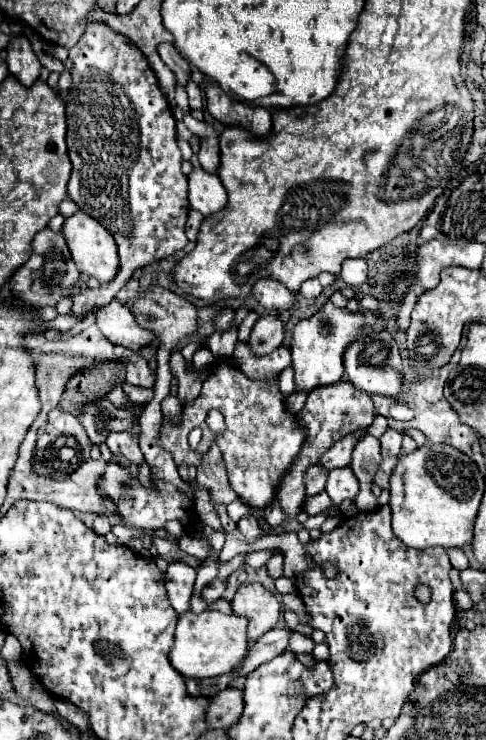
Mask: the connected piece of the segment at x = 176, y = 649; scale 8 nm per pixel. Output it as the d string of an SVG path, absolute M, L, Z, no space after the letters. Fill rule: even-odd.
M205 610L203 614L187 612L179 616L175 642L169 650L171 666L181 672L183 678L211 678L233 672L247 654L247 620L237 614L221 614Z

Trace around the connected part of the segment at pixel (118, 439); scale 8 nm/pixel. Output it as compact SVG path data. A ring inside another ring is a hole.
M111 432L107 436L105 444L111 448L113 454L121 452L129 462L143 462L143 452L139 448L139 440L131 432Z

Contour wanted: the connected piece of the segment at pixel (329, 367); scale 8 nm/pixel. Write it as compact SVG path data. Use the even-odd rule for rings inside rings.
M399 280L395 286L399 288L399 292L393 296L391 294L391 302L381 302L379 312L361 312L361 314L351 314L345 308L337 308L330 300L323 306L321 312L317 312L313 318L309 320L301 320L291 334L291 366L295 372L295 392L311 392L313 388L319 386L329 386L341 380L343 376L343 360L341 360L341 352L345 352L345 344L349 344L349 340L353 340L353 336L361 336L361 332L375 332L375 330L383 330L385 328L385 318L381 316L381 312L385 310L385 304L399 304L405 296L405 288L407 288L407 280ZM321 320L329 320L329 332L325 332L323 328L319 328Z

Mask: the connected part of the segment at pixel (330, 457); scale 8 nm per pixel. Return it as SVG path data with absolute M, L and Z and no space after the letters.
M357 432L357 434L349 436L349 438L343 438L341 442L333 444L333 448L329 448L329 452L325 452L325 454L321 456L321 460L319 460L321 468L329 472L329 470L335 470L335 468L347 466L347 464L349 464L349 456L351 456L357 440L359 440L363 434L365 434L365 432Z

